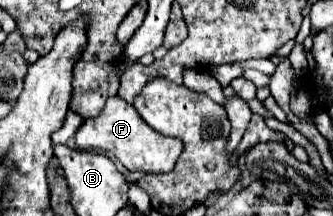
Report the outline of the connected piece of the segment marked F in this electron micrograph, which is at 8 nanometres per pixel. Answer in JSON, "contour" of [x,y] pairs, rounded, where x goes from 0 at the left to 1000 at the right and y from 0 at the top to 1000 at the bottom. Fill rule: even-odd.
{"contour":[[[327,449],[315,505],[279,542],[249,560],[231,625],[237,690],[285,690],[339,708],[387,792],[429,801],[508,801],[526,773],[532,727],[550,699],[550,653],[532,634],[502,634],[465,597],[453,597],[381,468],[357,468],[357,449]]]}

